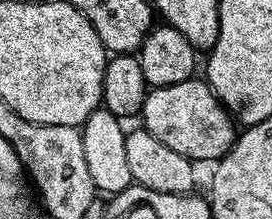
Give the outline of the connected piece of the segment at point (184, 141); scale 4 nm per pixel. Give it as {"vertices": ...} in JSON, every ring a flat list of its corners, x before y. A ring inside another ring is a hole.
{"vertices":[[191,79,184,83,172,83,172,87,150,89,144,99,140,114,141,128,147,129,151,137,160,139,164,147,172,147,191,163,210,161,216,163,234,145,236,122,218,102,218,97,202,79]]}

